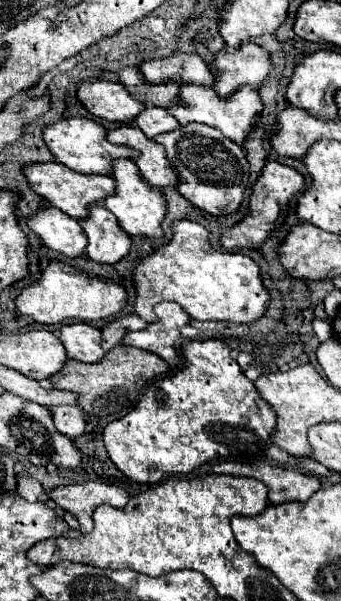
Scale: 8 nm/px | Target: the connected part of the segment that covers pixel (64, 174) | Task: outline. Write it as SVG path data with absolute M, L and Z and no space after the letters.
M43 162L43 164L29 164L21 168L29 186L49 204L63 210L65 214L73 216L75 220L83 220L87 216L87 206L115 194L115 180L103 174L81 174L75 172L59 162Z

